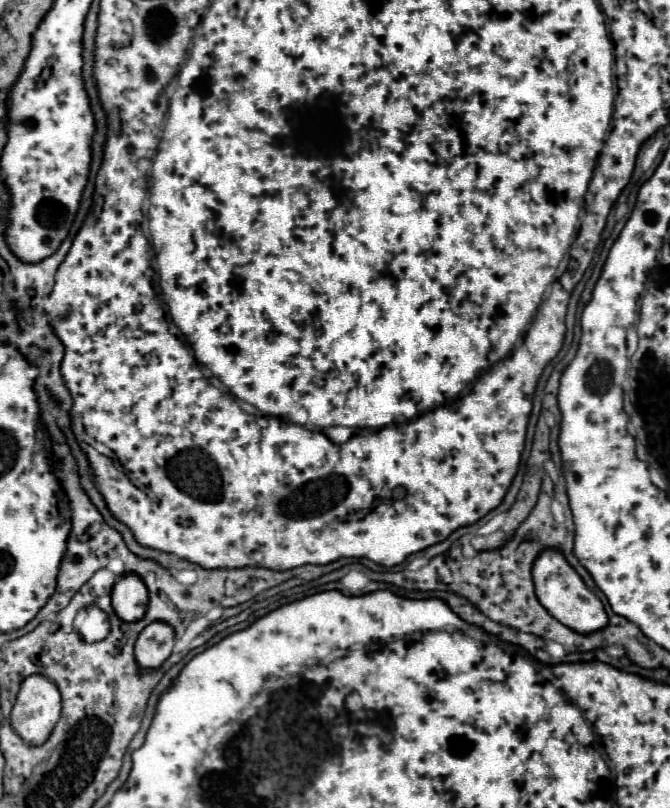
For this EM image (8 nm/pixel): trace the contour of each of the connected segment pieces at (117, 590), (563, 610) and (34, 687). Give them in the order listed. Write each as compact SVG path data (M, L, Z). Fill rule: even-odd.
M128 573L116 581L112 589L112 607L114 613L126 623L140 621L146 615L148 589L138 575Z
M546 549L544 555L536 559L536 567L532 569L532 575L536 583L536 595L540 595L540 603L544 603L548 613L556 615L560 623L572 627L572 631L580 635L590 635L608 625L608 615L604 611L602 601L584 585L580 575L566 563L566 559L558 551Z
M30 675L24 679L10 715L12 729L24 739L24 743L38 747L46 743L58 719L60 693L56 691L56 685L42 675Z

